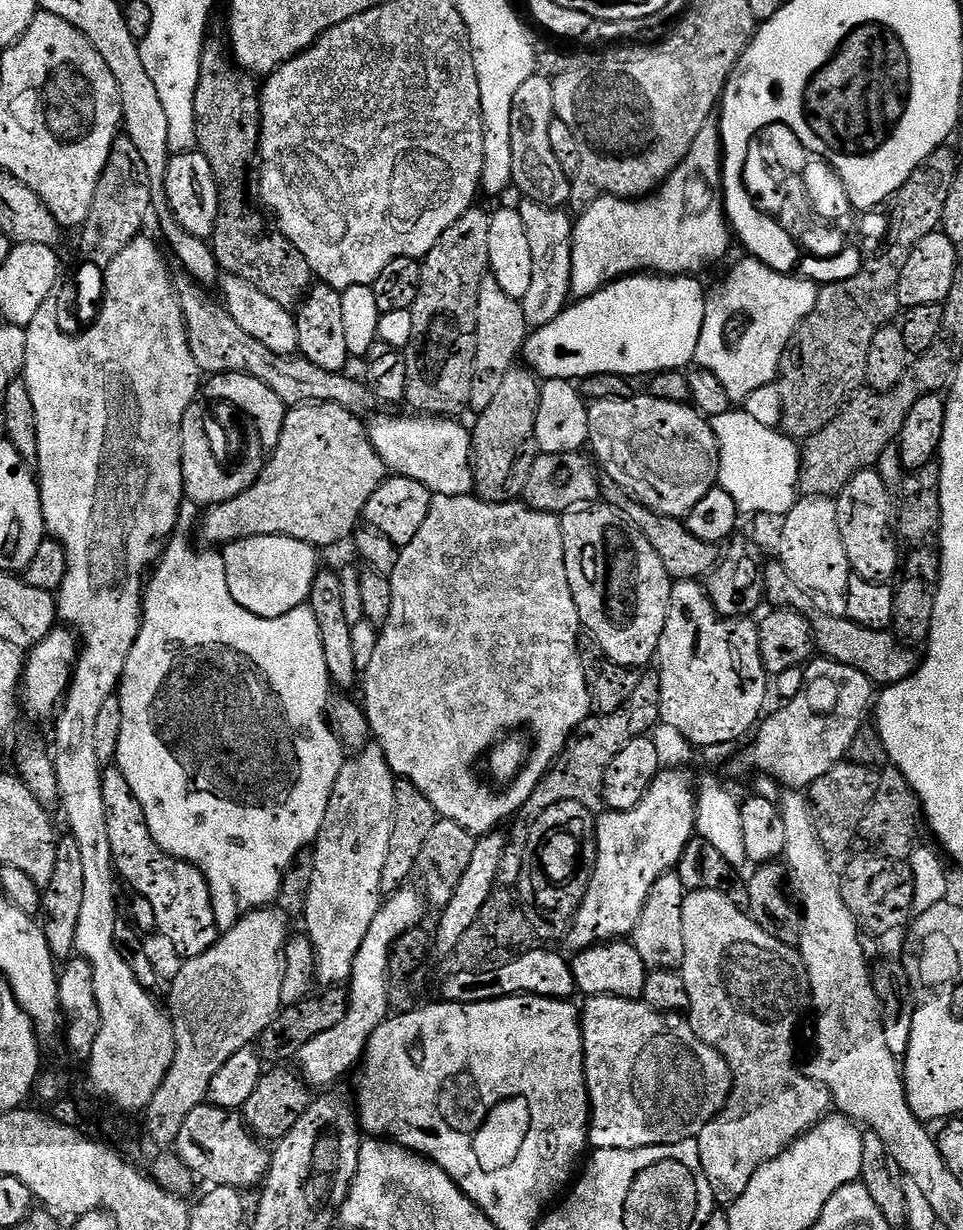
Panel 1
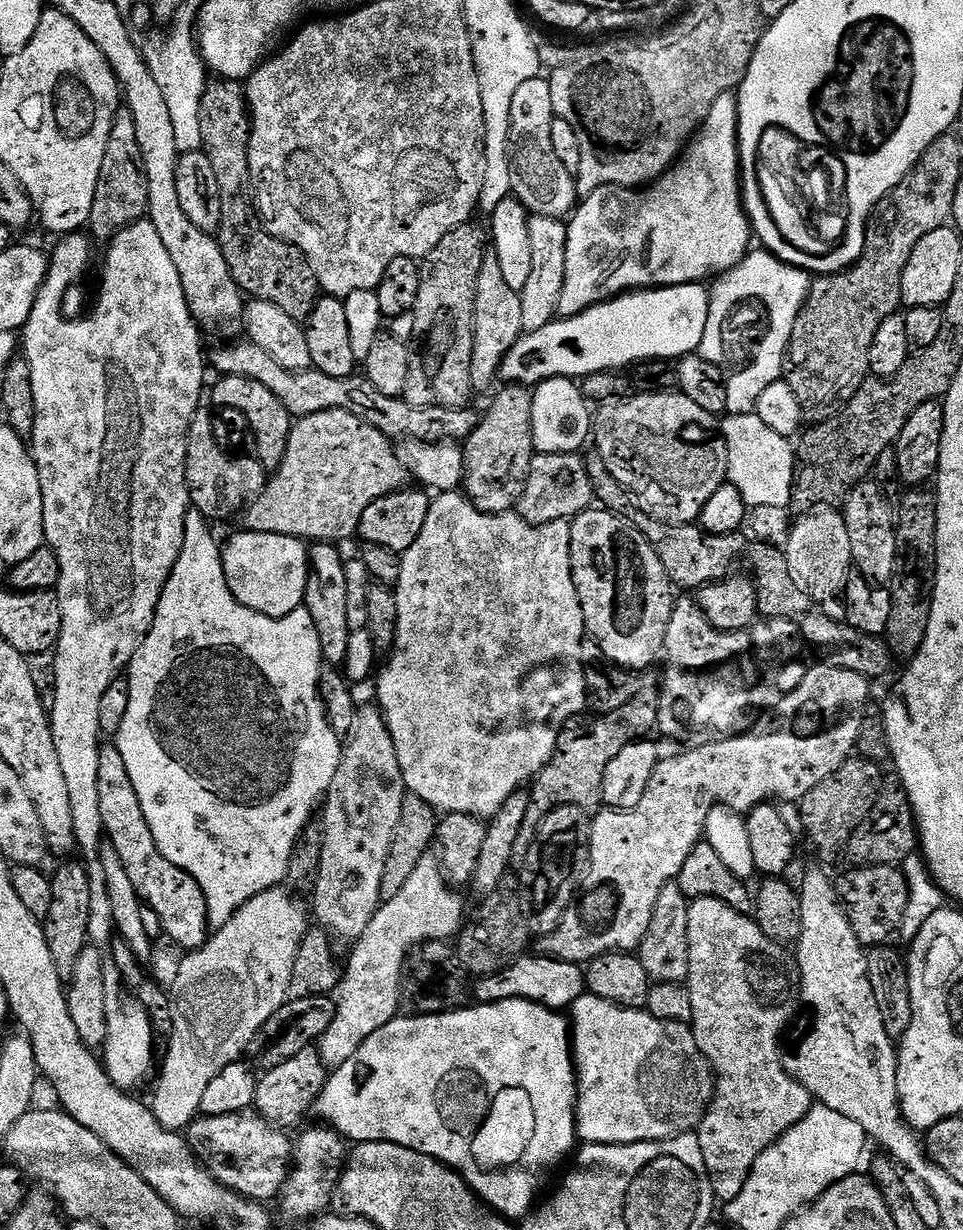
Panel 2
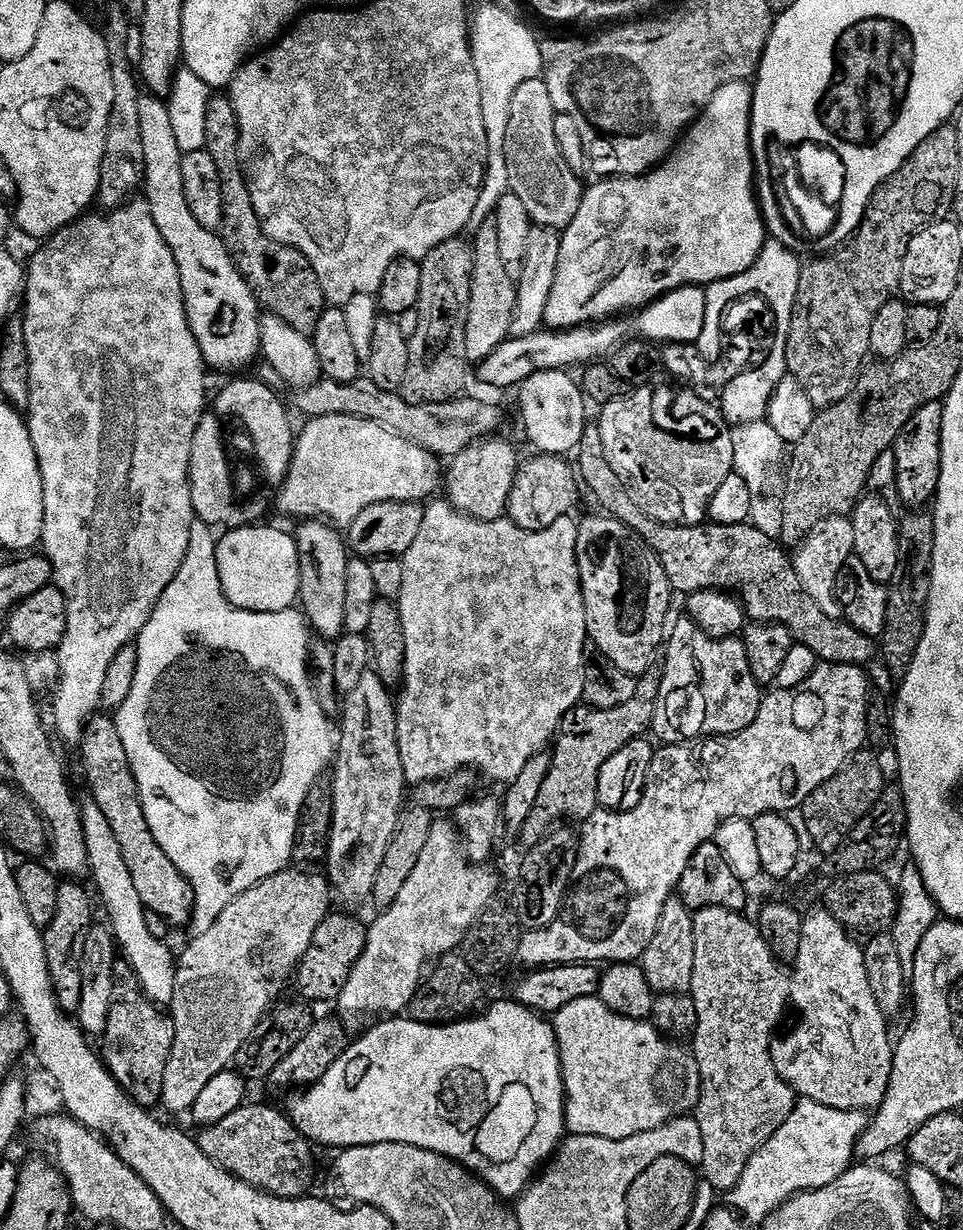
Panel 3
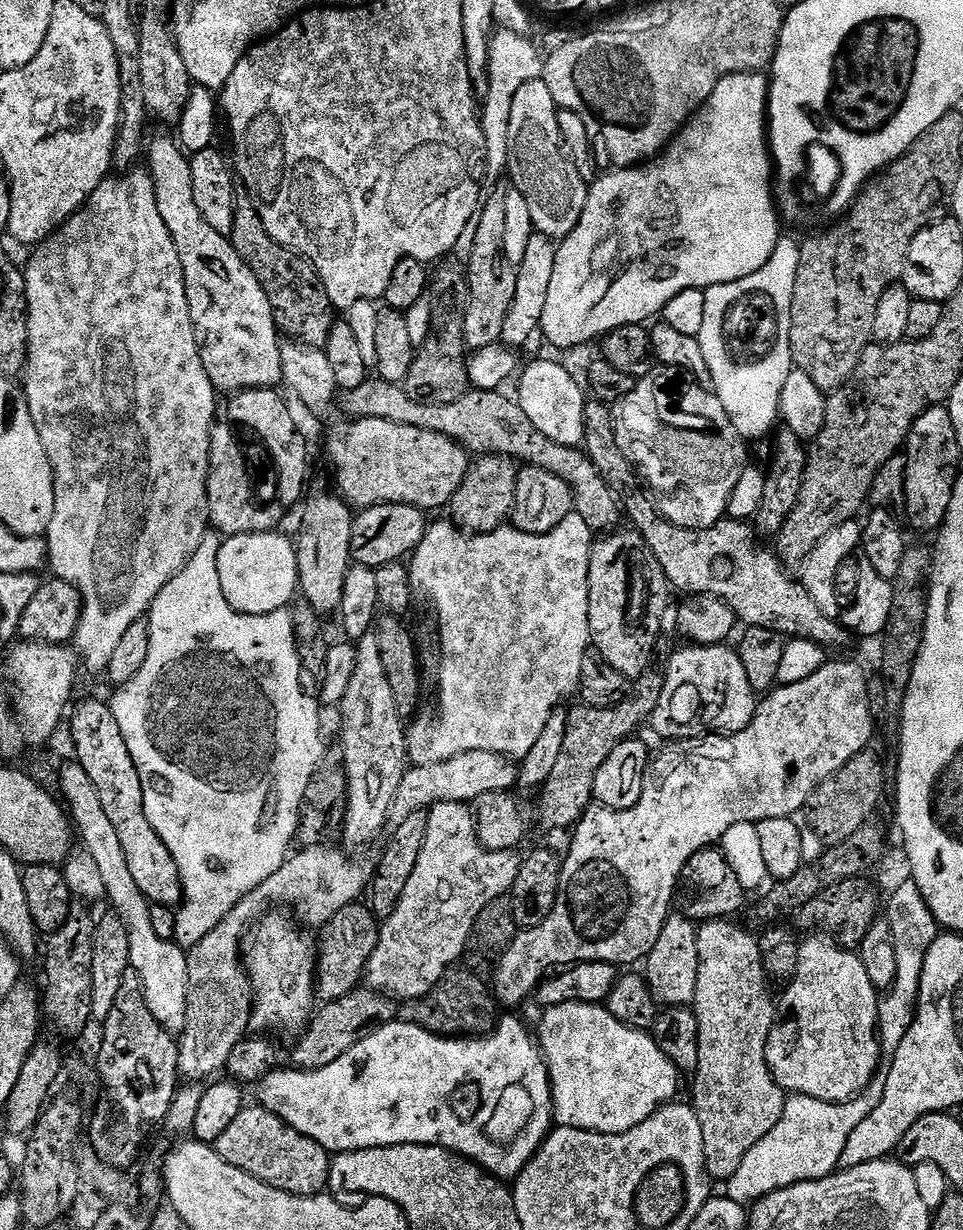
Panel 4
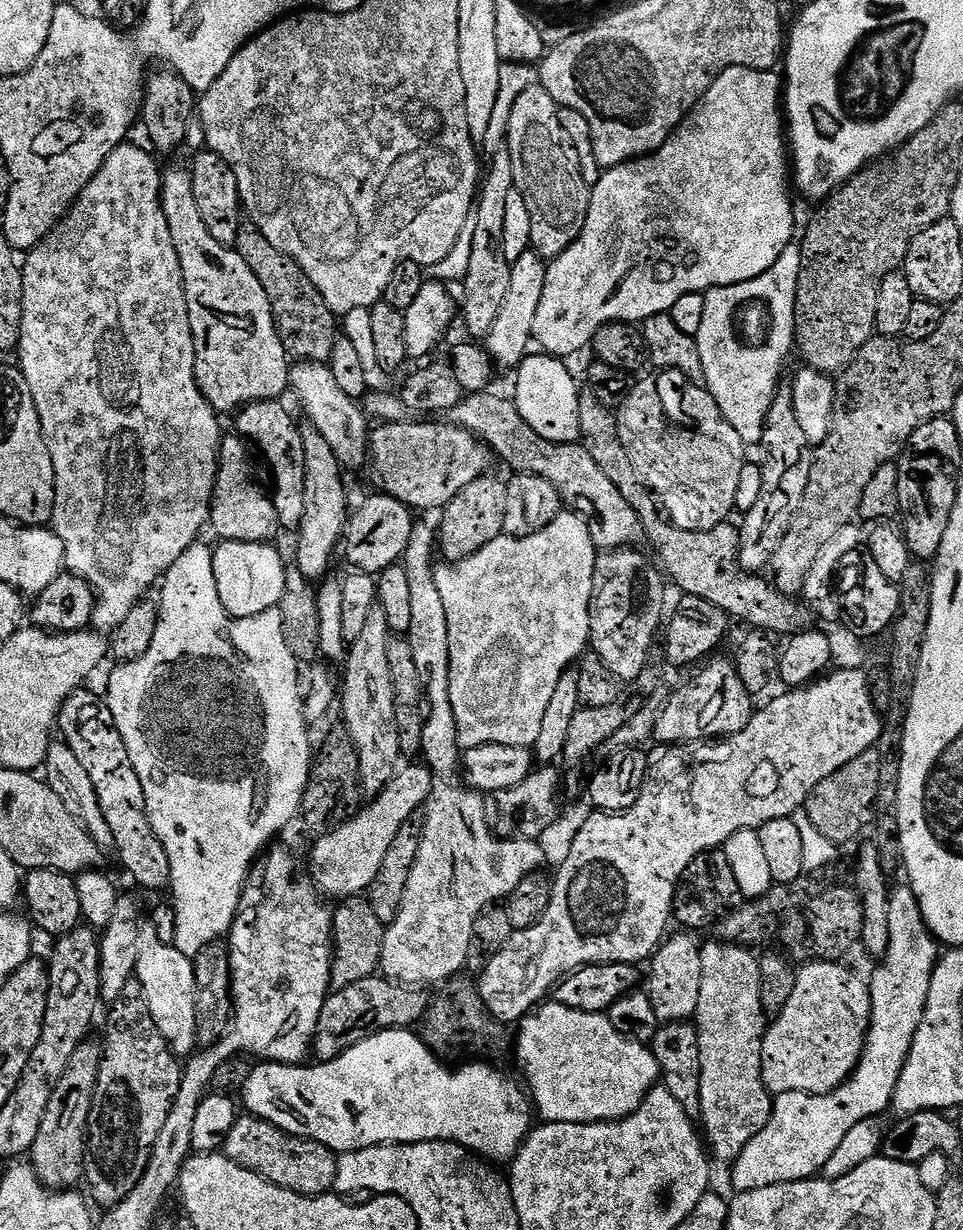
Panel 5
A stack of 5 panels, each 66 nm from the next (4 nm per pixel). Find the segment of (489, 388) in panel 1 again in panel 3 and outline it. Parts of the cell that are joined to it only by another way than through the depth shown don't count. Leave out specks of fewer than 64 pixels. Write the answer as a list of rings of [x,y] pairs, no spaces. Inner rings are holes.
[[[495,219],[488,220],[481,226],[471,241],[474,254],[472,267],[472,293],[470,294],[470,314],[466,322],[466,354],[469,365],[479,366],[504,340],[512,336],[512,319],[516,305],[517,281],[506,270],[499,249],[498,226]]]

